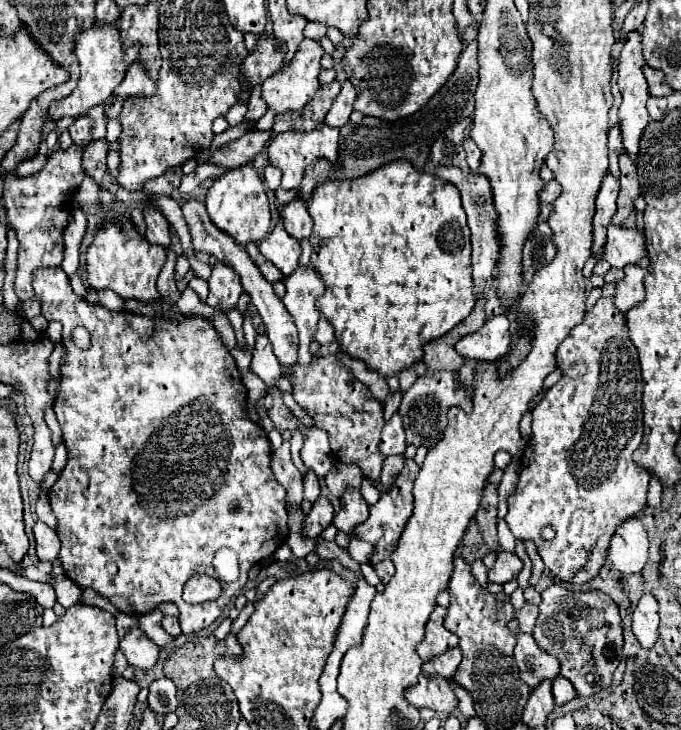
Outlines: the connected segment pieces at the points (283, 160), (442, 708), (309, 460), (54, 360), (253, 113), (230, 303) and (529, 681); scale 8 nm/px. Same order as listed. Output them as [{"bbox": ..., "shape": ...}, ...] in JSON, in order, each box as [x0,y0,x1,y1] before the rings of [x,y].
[{"bbox":[267,122,339,190],"shape":[[[325,122],[319,124],[317,128],[309,130],[309,132],[301,132],[301,130],[287,130],[283,134],[277,134],[267,148],[269,154],[269,162],[273,166],[277,166],[283,172],[283,180],[281,180],[281,188],[285,190],[297,190],[303,178],[305,168],[315,160],[315,158],[327,158],[329,162],[337,160],[337,138],[339,138],[339,128],[331,128]]]},{"bbox":[405,674,457,712],"shape":[[[421,674],[419,682],[405,690],[405,700],[415,708],[431,708],[437,712],[451,712],[457,706],[457,698],[449,682],[441,676]]]},{"bbox":[299,421,333,478],"shape":[[[299,421],[299,430],[305,436],[303,448],[301,448],[301,460],[305,462],[307,468],[311,468],[319,478],[323,478],[331,464],[333,464],[333,454],[329,448],[329,438],[323,434],[323,430],[313,428],[305,428]]]},{"bbox":[49,344,63,378],"shape":[[[57,344],[51,358],[49,358],[49,372],[51,372],[51,378],[57,378],[59,374],[59,366],[61,366],[61,354],[63,354],[63,344]]]},{"bbox":[245,84,267,122],"shape":[[[261,84],[255,86],[255,90],[251,90],[251,96],[249,96],[249,102],[247,102],[247,108],[249,108],[249,112],[247,112],[245,118],[251,120],[251,122],[257,122],[257,120],[265,114],[267,104],[265,104],[265,100],[263,100],[263,96],[261,96]]]},{"bbox":[207,262,241,310],"shape":[[[221,262],[213,264],[213,272],[209,278],[209,296],[207,304],[217,306],[221,310],[229,310],[237,304],[241,296],[241,280],[237,278],[237,272],[231,266],[225,266]]]},{"bbox":[515,634,559,688],"shape":[[[517,634],[515,660],[519,666],[521,680],[531,688],[541,680],[553,680],[559,674],[559,660],[547,654],[533,638],[533,634]]]}]

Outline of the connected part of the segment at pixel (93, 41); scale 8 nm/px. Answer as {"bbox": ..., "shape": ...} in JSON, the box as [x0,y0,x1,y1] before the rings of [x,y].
{"bbox":[47,24,141,120],"shape":[[[93,24],[89,30],[79,32],[75,38],[75,54],[79,58],[79,68],[81,68],[77,88],[69,96],[51,102],[47,110],[49,116],[53,120],[59,120],[63,116],[81,116],[87,114],[91,106],[101,104],[121,84],[121,78],[125,76],[129,64],[133,64],[139,58],[139,48],[141,48],[139,44],[125,48],[121,42],[119,28],[115,24]]]}

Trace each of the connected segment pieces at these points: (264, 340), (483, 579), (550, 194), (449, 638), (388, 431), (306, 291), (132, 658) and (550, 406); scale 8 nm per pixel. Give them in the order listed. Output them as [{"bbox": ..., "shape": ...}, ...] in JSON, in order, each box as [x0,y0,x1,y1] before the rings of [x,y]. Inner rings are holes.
[{"bbox":[251,334,283,386],"shape":[[[258,334],[256,337],[251,370],[265,382],[265,386],[277,386],[277,380],[283,378],[279,360],[273,354],[271,342],[266,335]]]},{"bbox":[471,560,489,589],"shape":[[[475,560],[471,564],[472,574],[475,576],[475,579],[479,582],[479,584],[486,589],[488,584],[488,571],[489,569],[483,564],[482,560]]]},{"bbox":[540,180,561,204],"shape":[[[551,180],[545,183],[544,189],[540,193],[540,200],[552,204],[561,193],[561,186],[555,180]]]},{"bbox":[417,606,457,660],"shape":[[[435,606],[431,618],[425,624],[425,638],[417,646],[417,654],[423,660],[429,660],[435,654],[445,652],[447,648],[457,646],[457,636],[443,626],[443,618],[445,618],[445,608]]]},{"bbox":[381,412,405,456],"shape":[[[395,412],[381,430],[381,452],[385,456],[405,452],[405,430],[403,430],[403,418],[399,412]]]},{"bbox":[283,268,325,366],"shape":[[[297,268],[287,280],[287,294],[283,298],[285,308],[289,314],[293,314],[295,326],[299,330],[299,360],[297,364],[309,366],[313,362],[313,356],[309,352],[311,342],[315,340],[319,312],[317,312],[317,300],[325,292],[323,282],[319,280],[319,274],[315,268]]]},{"bbox":[119,628,159,670],"shape":[[[137,628],[127,630],[127,634],[121,638],[119,642],[121,652],[125,654],[127,662],[133,668],[141,668],[141,670],[149,670],[153,668],[153,664],[157,662],[159,656],[159,646],[155,646],[145,634],[141,634]]]},{"bbox":[505,296,649,584],"shape":[[[613,296],[597,300],[597,304],[585,314],[585,320],[561,342],[555,358],[563,376],[547,390],[545,398],[533,410],[533,434],[521,456],[523,468],[519,484],[515,492],[507,496],[509,512],[505,520],[515,538],[531,538],[537,544],[539,556],[553,576],[569,584],[585,584],[599,574],[617,524],[635,516],[647,504],[645,494],[649,484],[649,472],[639,468],[631,458],[643,436],[643,378],[639,354],[629,340],[625,314],[615,306]],[[547,526],[555,530],[553,540],[541,536]]]}]

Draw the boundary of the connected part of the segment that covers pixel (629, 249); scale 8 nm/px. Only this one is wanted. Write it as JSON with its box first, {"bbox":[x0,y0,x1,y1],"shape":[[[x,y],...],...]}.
{"bbox":[601,224,645,268],"shape":[[[609,224],[607,242],[603,246],[601,258],[607,260],[613,268],[623,268],[627,264],[635,264],[645,256],[643,234],[635,228],[623,228]]]}

